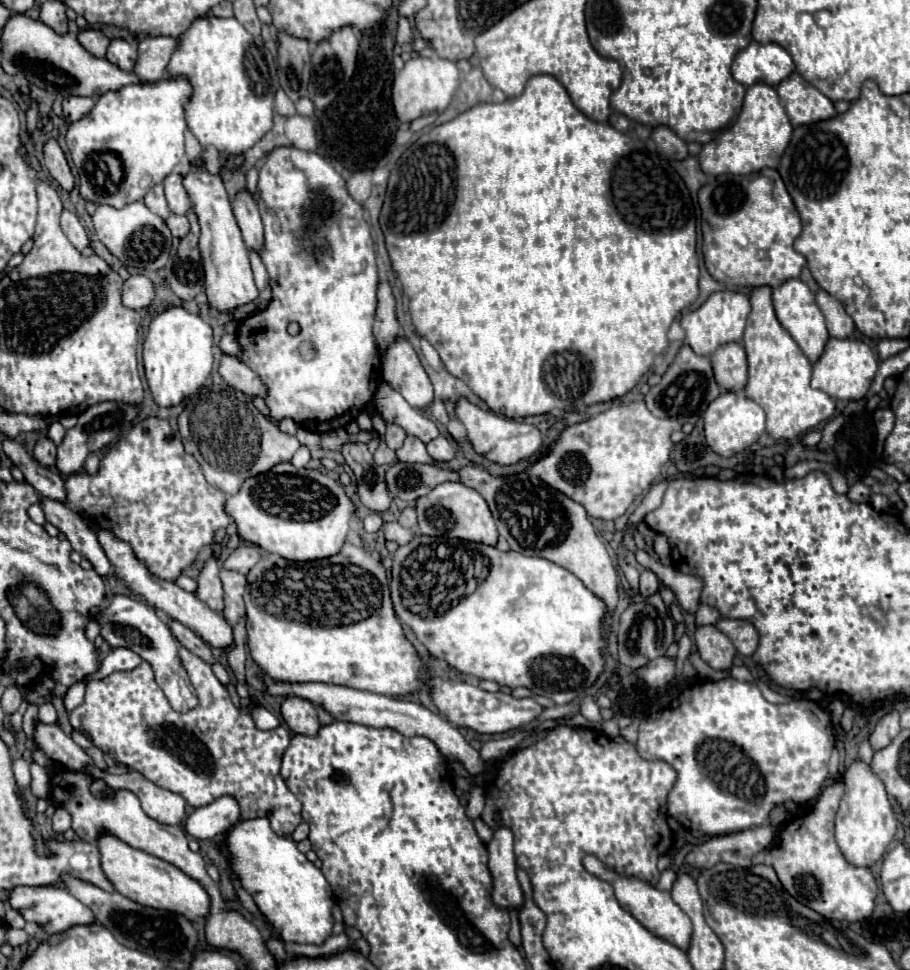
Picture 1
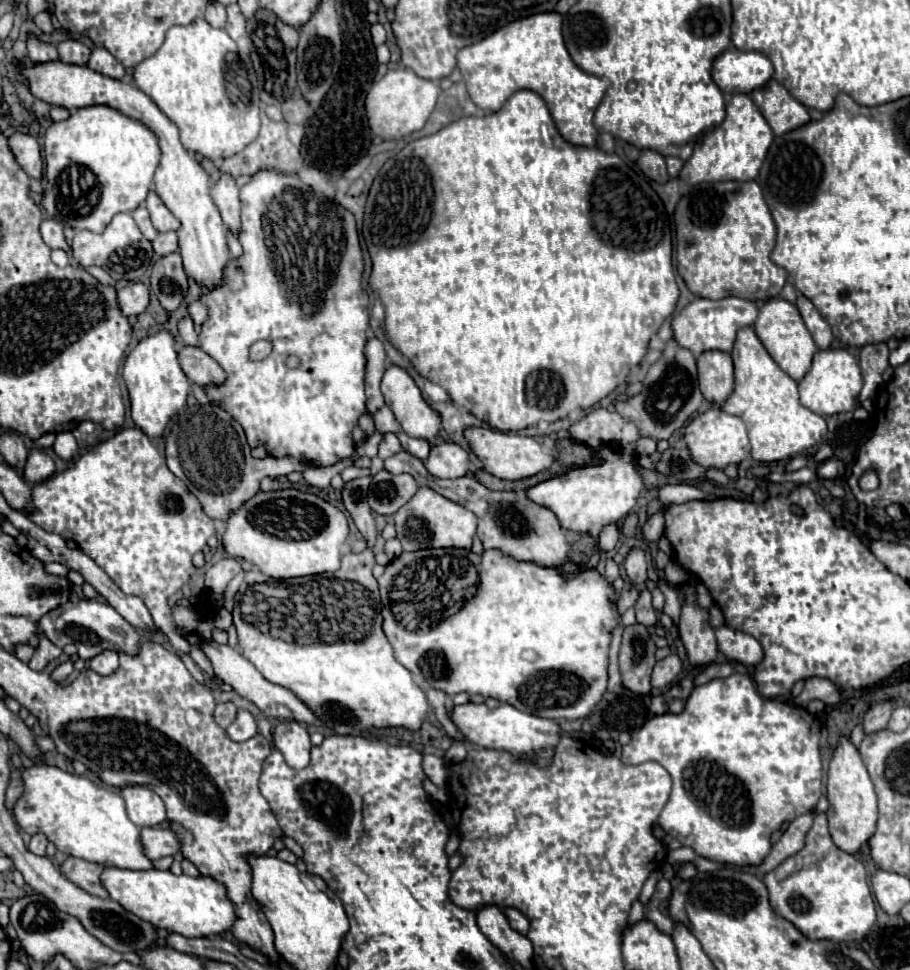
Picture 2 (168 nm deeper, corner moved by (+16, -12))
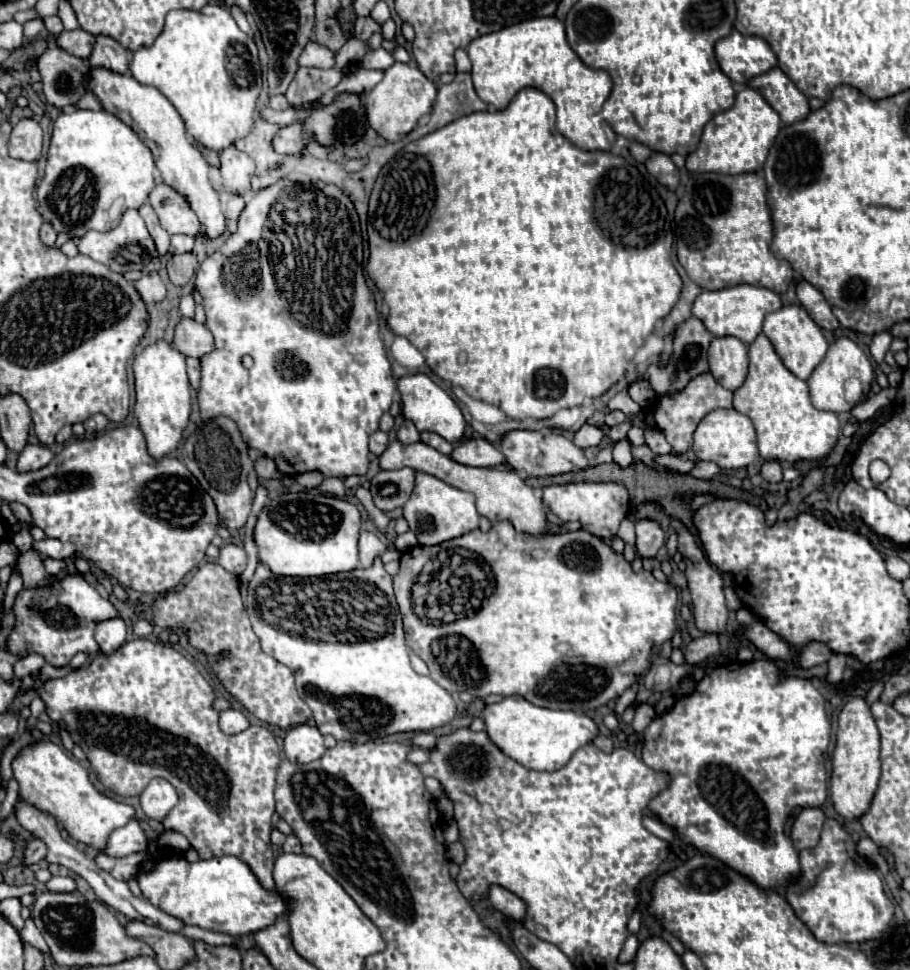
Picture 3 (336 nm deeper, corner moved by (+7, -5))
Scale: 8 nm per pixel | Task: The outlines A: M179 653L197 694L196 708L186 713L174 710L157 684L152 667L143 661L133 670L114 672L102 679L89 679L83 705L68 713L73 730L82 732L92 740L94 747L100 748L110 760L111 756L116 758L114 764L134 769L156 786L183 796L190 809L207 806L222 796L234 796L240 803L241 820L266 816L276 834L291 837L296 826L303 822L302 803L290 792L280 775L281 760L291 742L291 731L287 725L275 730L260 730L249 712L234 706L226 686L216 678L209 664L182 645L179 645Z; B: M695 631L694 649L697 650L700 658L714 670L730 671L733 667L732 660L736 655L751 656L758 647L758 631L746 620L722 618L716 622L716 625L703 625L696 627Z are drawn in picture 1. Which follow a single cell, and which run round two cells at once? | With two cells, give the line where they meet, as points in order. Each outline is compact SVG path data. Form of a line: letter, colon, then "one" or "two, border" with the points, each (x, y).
A: one
B: two, border (715, 625), (729, 639), (738, 654)

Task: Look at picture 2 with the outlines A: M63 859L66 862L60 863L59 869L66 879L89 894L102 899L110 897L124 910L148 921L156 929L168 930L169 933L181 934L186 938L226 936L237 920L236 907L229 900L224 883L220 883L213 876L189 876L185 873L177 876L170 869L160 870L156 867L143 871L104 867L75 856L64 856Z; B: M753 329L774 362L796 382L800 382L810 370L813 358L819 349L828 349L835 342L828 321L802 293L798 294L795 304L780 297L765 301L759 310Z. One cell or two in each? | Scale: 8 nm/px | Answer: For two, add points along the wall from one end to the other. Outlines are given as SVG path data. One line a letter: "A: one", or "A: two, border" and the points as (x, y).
A: two, border (105, 867), (100, 874), (100, 880), (109, 896)
B: two, border (795, 304), (803, 324), (818, 349)

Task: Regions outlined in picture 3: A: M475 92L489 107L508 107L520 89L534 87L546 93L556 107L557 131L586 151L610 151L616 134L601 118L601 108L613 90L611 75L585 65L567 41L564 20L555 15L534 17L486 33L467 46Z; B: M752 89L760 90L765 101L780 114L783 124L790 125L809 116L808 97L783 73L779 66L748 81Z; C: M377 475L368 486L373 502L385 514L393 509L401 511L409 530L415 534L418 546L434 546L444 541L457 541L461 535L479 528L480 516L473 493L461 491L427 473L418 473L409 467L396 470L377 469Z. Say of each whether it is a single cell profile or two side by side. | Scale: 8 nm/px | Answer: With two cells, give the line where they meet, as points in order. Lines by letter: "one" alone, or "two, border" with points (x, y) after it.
A: one
B: one
C: two, border (416, 472), (412, 492), (401, 509)

